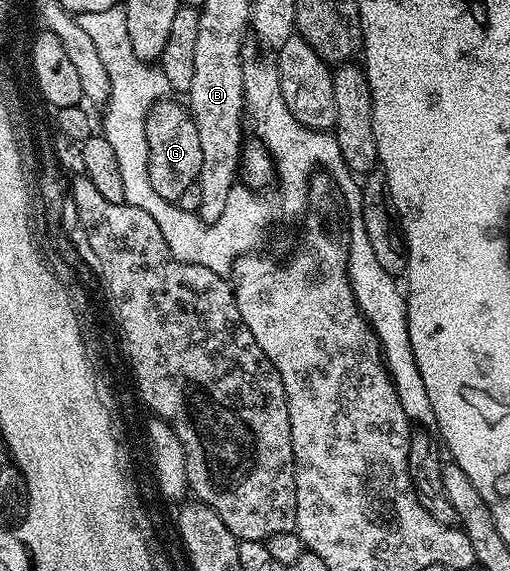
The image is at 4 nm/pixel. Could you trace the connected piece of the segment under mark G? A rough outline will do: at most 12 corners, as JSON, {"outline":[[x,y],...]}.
{"outline":[[174,98],[145,121],[149,182],[178,201],[199,178],[201,140]]}

